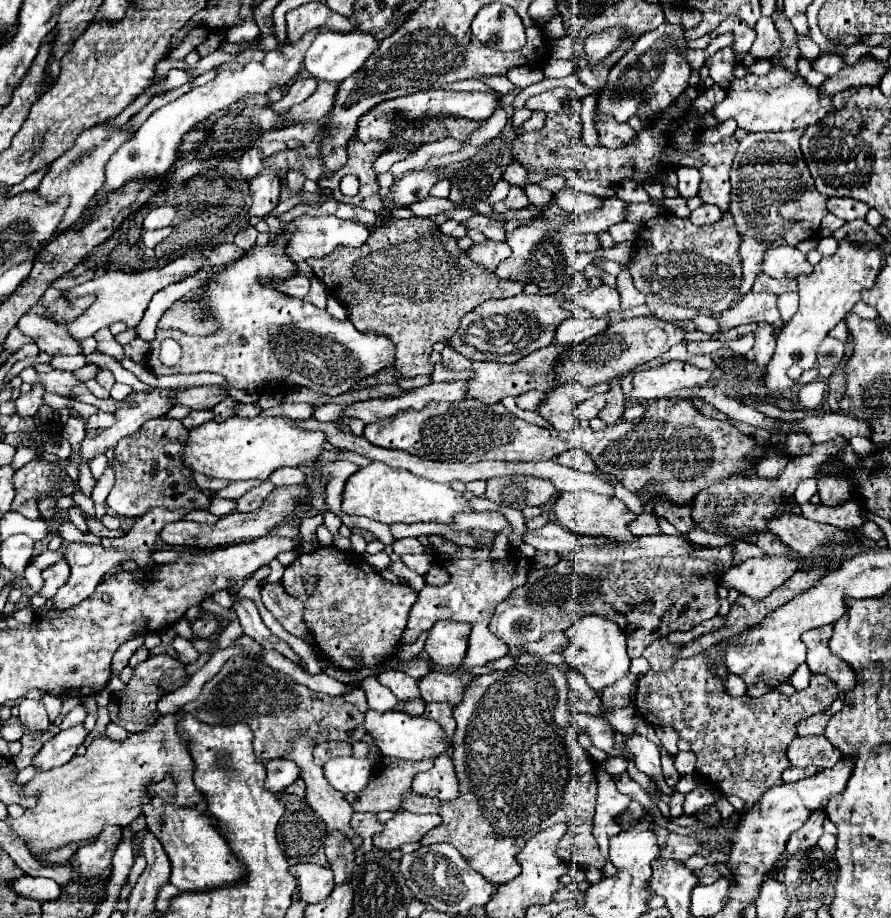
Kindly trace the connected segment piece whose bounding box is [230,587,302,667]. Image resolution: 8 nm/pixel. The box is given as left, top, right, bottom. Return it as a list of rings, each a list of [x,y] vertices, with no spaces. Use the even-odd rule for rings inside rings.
[[[234,587],[230,589],[230,593],[232,593],[232,599],[234,599],[234,611],[236,611],[238,619],[240,619],[240,625],[242,625],[242,629],[244,629],[244,633],[246,633],[248,637],[252,637],[254,641],[258,641],[264,649],[272,649],[272,651],[280,653],[282,657],[290,659],[294,665],[302,667],[300,657],[288,647],[288,643],[284,643],[282,639],[278,639],[276,635],[272,635],[270,629],[264,625],[264,621],[262,621],[260,615],[258,615],[258,609],[256,609],[254,601],[250,601],[250,599],[236,601],[238,595],[236,595],[236,589],[234,589]]]

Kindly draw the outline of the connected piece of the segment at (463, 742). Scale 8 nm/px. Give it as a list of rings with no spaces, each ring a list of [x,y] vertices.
[[[550,663],[536,665],[514,665],[506,671],[492,671],[478,675],[464,689],[464,701],[454,709],[458,723],[452,737],[452,761],[460,783],[460,797],[456,801],[440,801],[424,795],[406,791],[402,809],[424,809],[424,813],[438,813],[442,825],[428,831],[422,845],[452,843],[462,857],[468,859],[470,867],[482,873],[494,885],[508,883],[520,874],[520,863],[516,855],[524,849],[528,837],[534,837],[544,827],[566,823],[570,829],[558,843],[556,855],[574,869],[602,867],[604,857],[600,855],[598,843],[592,835],[592,819],[596,807],[596,763],[578,743],[578,729],[572,725],[572,713],[568,709],[568,679],[562,669]]]

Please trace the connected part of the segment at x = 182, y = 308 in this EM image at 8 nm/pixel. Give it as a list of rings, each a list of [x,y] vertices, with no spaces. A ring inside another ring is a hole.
[[[176,301],[158,321],[158,329],[180,329],[188,335],[208,335],[220,329],[220,323],[198,301]]]

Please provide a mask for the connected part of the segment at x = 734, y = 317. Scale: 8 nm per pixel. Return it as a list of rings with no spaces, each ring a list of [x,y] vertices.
[[[752,291],[752,293],[744,295],[740,301],[736,301],[736,305],[732,305],[732,309],[720,313],[720,317],[718,317],[722,331],[728,331],[736,325],[760,323],[760,321],[766,321],[772,325],[780,323],[778,295]]]

